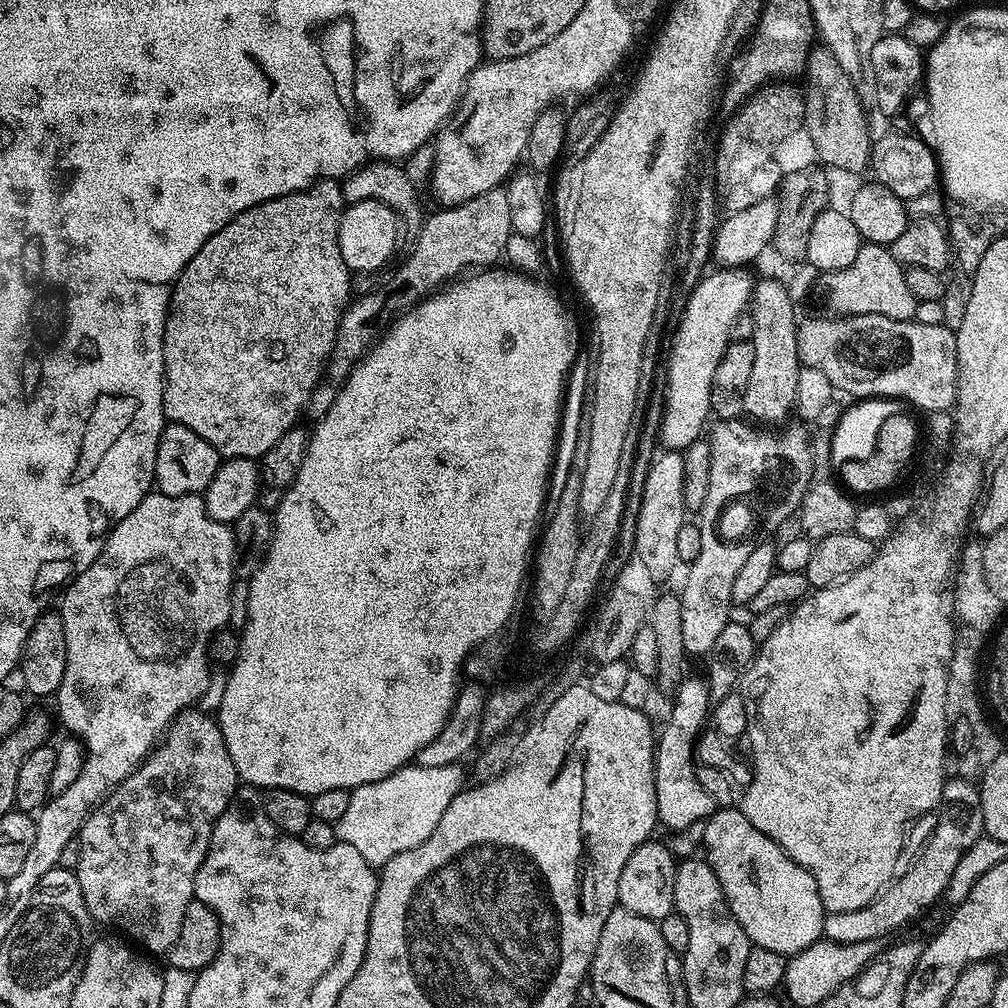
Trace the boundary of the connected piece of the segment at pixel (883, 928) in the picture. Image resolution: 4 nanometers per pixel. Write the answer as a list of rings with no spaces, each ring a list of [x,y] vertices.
[[[945,779],[940,806],[935,813],[936,825],[920,852],[920,857],[889,883],[888,887],[864,908],[830,912],[824,917],[823,939],[835,943],[865,942],[867,939],[882,940],[890,932],[922,915],[936,899],[943,897],[950,886],[950,877],[958,867],[962,854],[974,846],[984,835],[980,789],[968,780]]]

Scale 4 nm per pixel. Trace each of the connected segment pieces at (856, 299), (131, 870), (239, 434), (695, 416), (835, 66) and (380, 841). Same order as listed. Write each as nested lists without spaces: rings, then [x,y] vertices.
[[[864,242],[850,266],[842,266],[842,270],[822,272],[815,277],[816,296],[824,300],[828,307],[825,309],[829,313],[837,316],[878,314],[882,318],[910,320],[916,315],[918,301],[906,286],[904,269],[904,265],[893,258],[891,247]]]
[[[193,706],[184,709],[177,714],[172,723],[168,725],[168,731],[164,733],[162,742],[157,743],[156,747],[149,752],[148,757],[130,773],[123,782],[113,788],[86,818],[86,822],[80,827],[78,839],[80,841],[80,857],[78,866],[75,868],[78,886],[82,886],[82,898],[86,902],[86,910],[92,916],[97,925],[113,924],[125,937],[133,936],[136,940],[141,940],[152,952],[166,954],[174,942],[178,942],[178,934],[182,931],[182,914],[186,914],[186,906],[194,899],[196,891],[194,882],[198,874],[198,866],[206,858],[206,850],[210,846],[210,838],[218,818],[233,803],[232,795],[236,792],[238,777],[236,767],[230,758],[230,750],[226,750],[226,742],[222,738],[222,730],[215,719],[212,720],[204,712],[199,712],[199,707]]]
[[[317,180],[309,188],[300,192],[291,192],[273,200],[262,202],[258,206],[248,208],[238,214],[222,230],[218,230],[190,258],[188,265],[172,286],[172,299],[168,302],[168,317],[164,323],[164,418],[165,421],[182,426],[190,426],[198,438],[206,438],[210,446],[222,458],[246,458],[256,460],[282,438],[290,429],[297,427],[296,420],[308,407],[310,394],[316,388],[321,376],[324,375],[324,365],[332,347],[336,345],[336,331],[340,325],[340,316],[350,303],[353,273],[342,260],[338,246],[338,228],[341,212],[346,207],[346,201],[341,185],[336,180]]]
[[[720,268],[715,271],[709,271],[701,276],[694,291],[684,300],[684,313],[680,315],[680,322],[674,328],[676,337],[672,340],[672,353],[666,361],[668,385],[664,388],[664,417],[660,423],[659,439],[659,443],[668,450],[689,448],[705,435],[712,411],[710,390],[714,382],[714,370],[718,370],[718,362],[722,362],[722,354],[728,349],[731,327],[739,316],[746,312],[752,299],[754,280],[753,277],[747,276],[744,268]]]
[[[823,42],[813,43],[808,52],[808,61],[804,67],[806,77],[808,76],[808,88],[803,89],[804,93],[804,124],[809,136],[814,142],[814,149],[817,151],[817,161],[821,165],[829,164],[832,168],[841,168],[844,172],[860,172],[869,167],[872,158],[873,137],[868,137],[868,120],[864,117],[864,110],[860,96],[856,93],[854,82],[842,70],[834,50],[830,50]]]
[[[421,764],[399,768],[378,782],[363,784],[351,789],[350,807],[334,825],[336,839],[341,844],[354,846],[362,858],[379,870],[394,854],[422,846],[438,826],[446,806],[466,787],[463,767],[460,764],[424,768]]]

